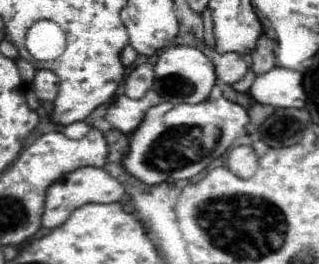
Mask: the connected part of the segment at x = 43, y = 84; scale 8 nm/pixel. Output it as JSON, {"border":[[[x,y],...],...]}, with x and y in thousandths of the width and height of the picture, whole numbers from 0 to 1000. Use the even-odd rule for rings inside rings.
{"border":[[[116,265],[103,333],[129,386],[147,386],[147,379],[166,386],[179,364],[179,341],[185,341],[185,295],[160,265]]]}

